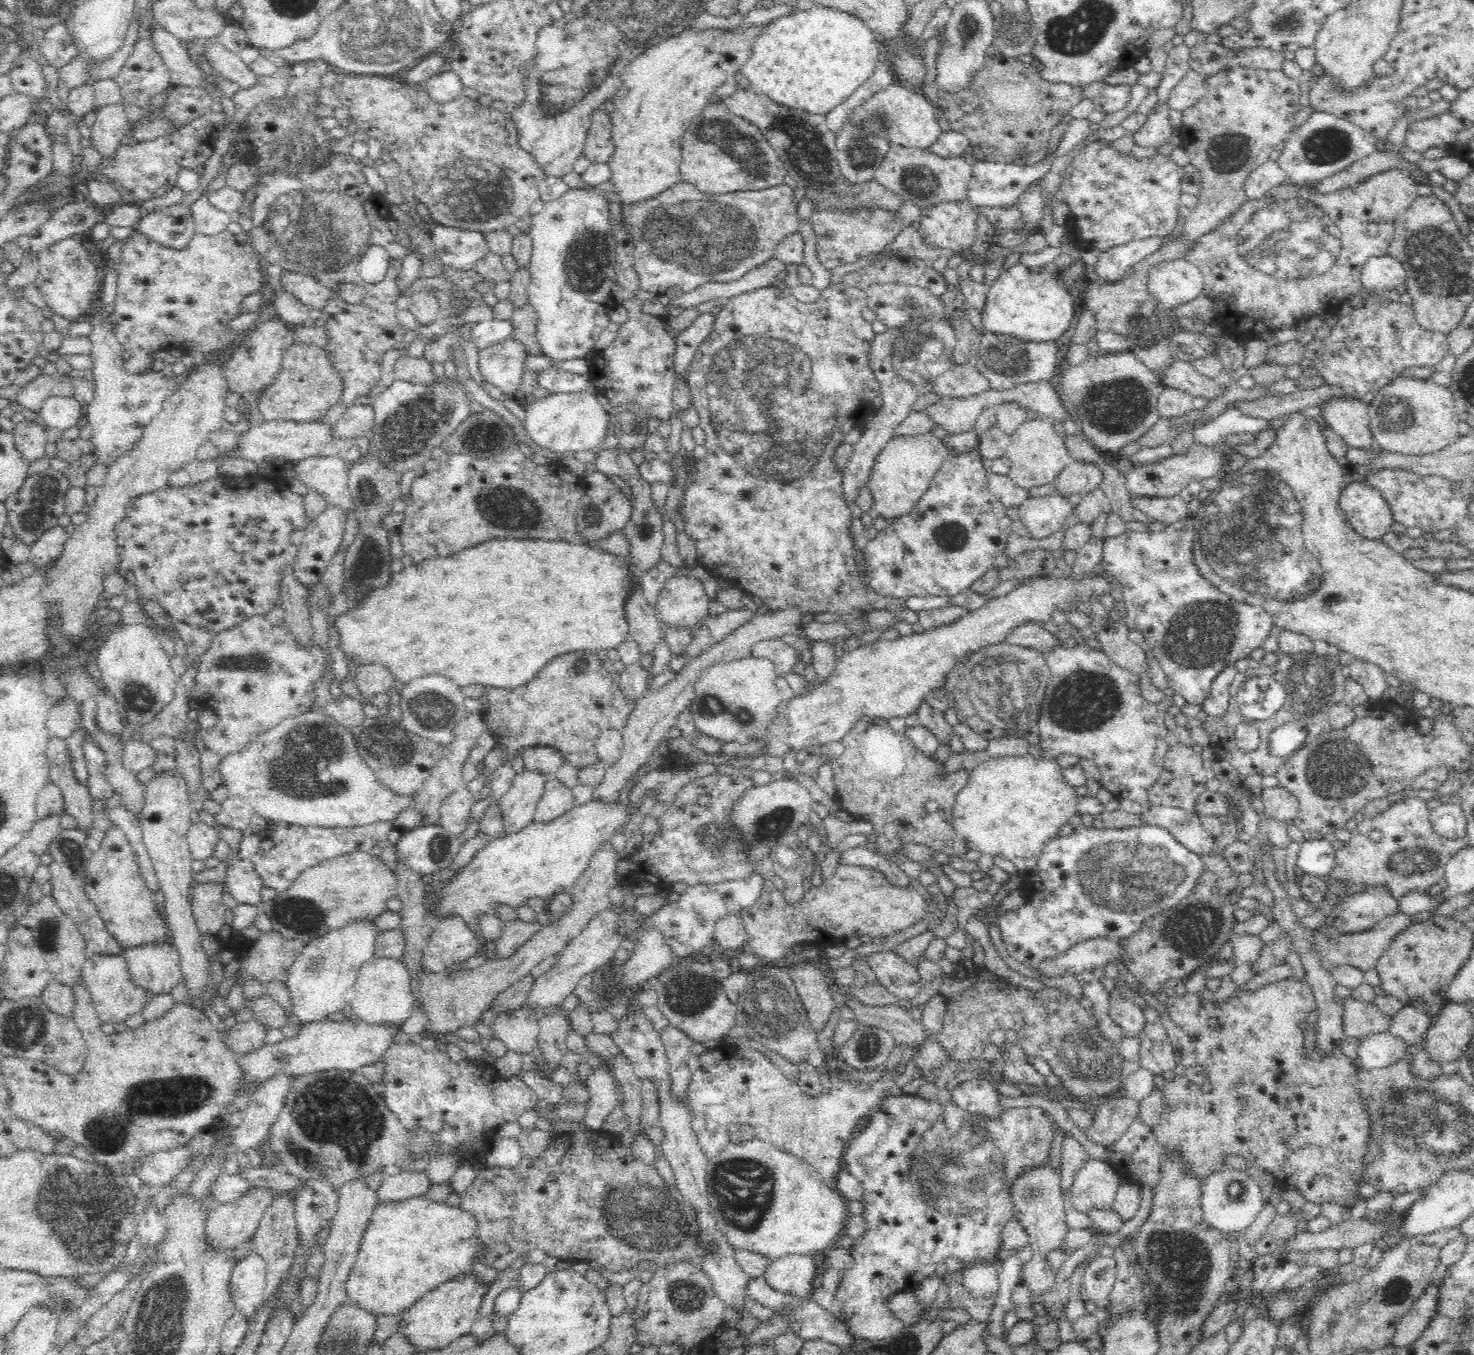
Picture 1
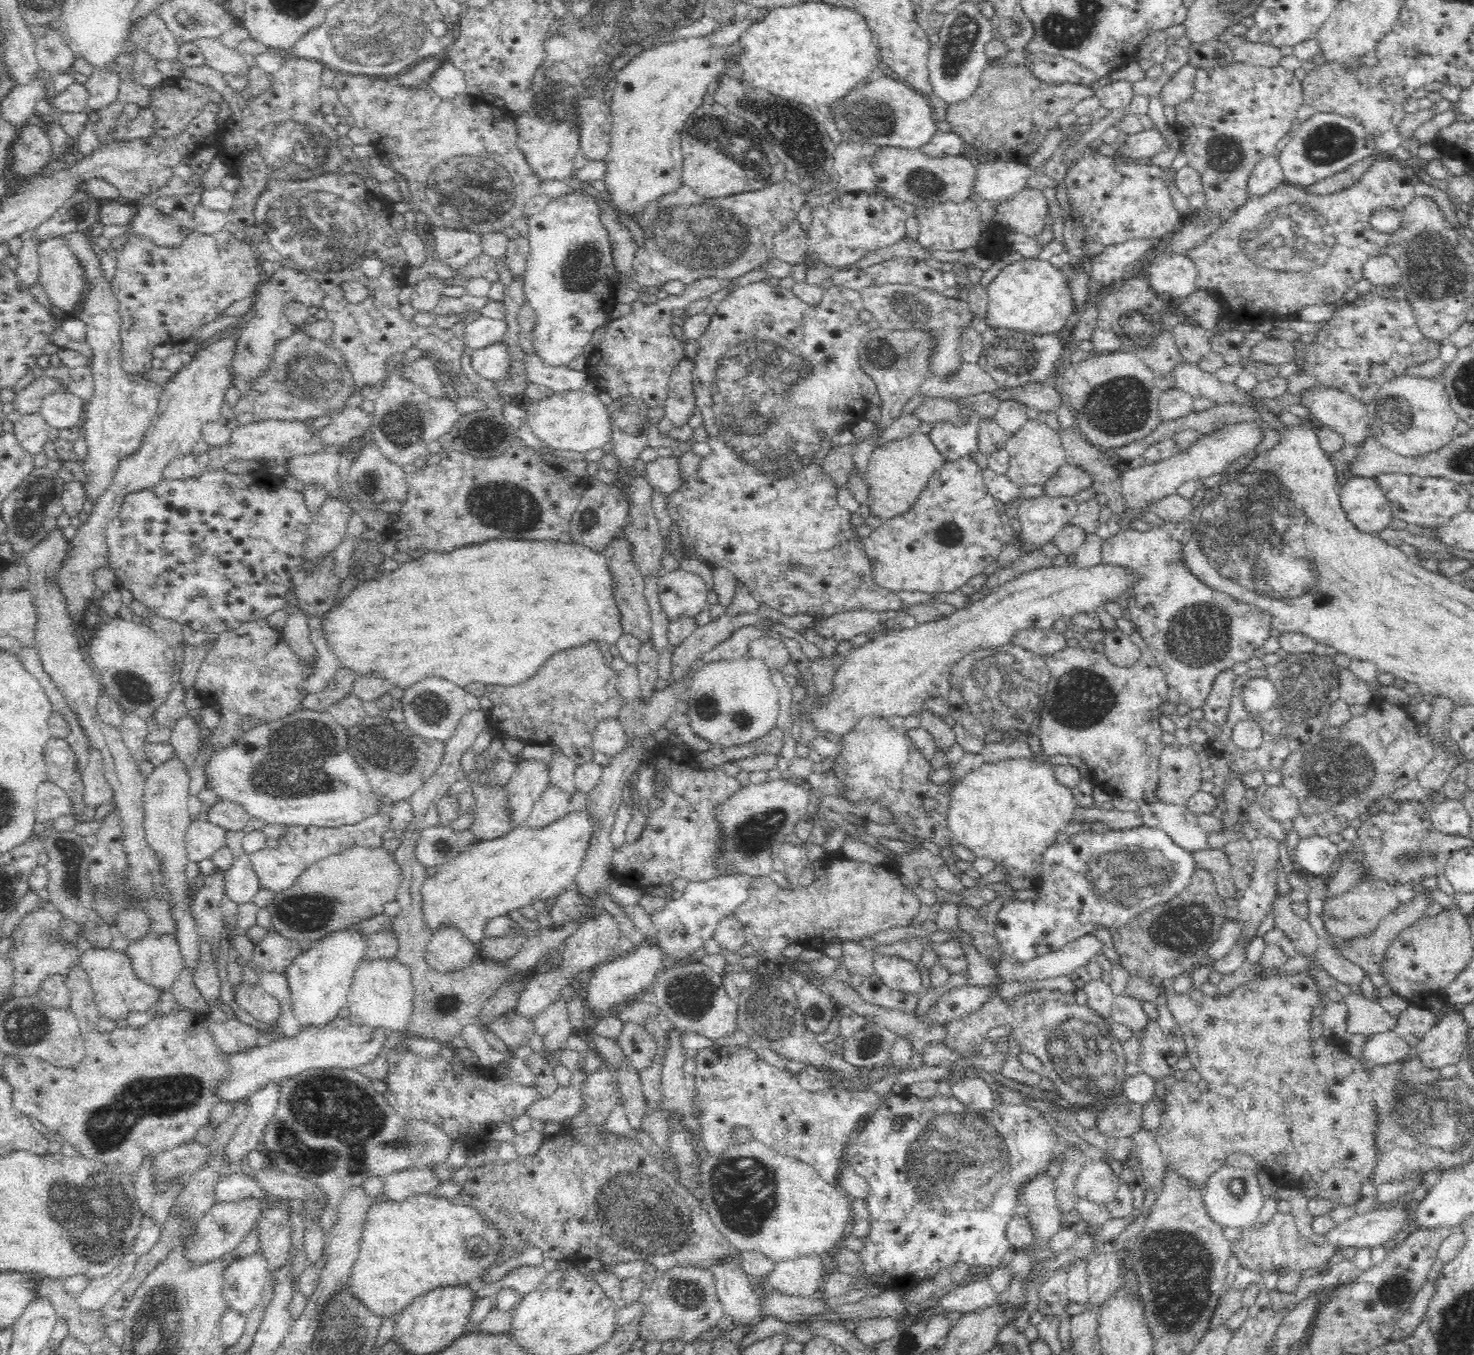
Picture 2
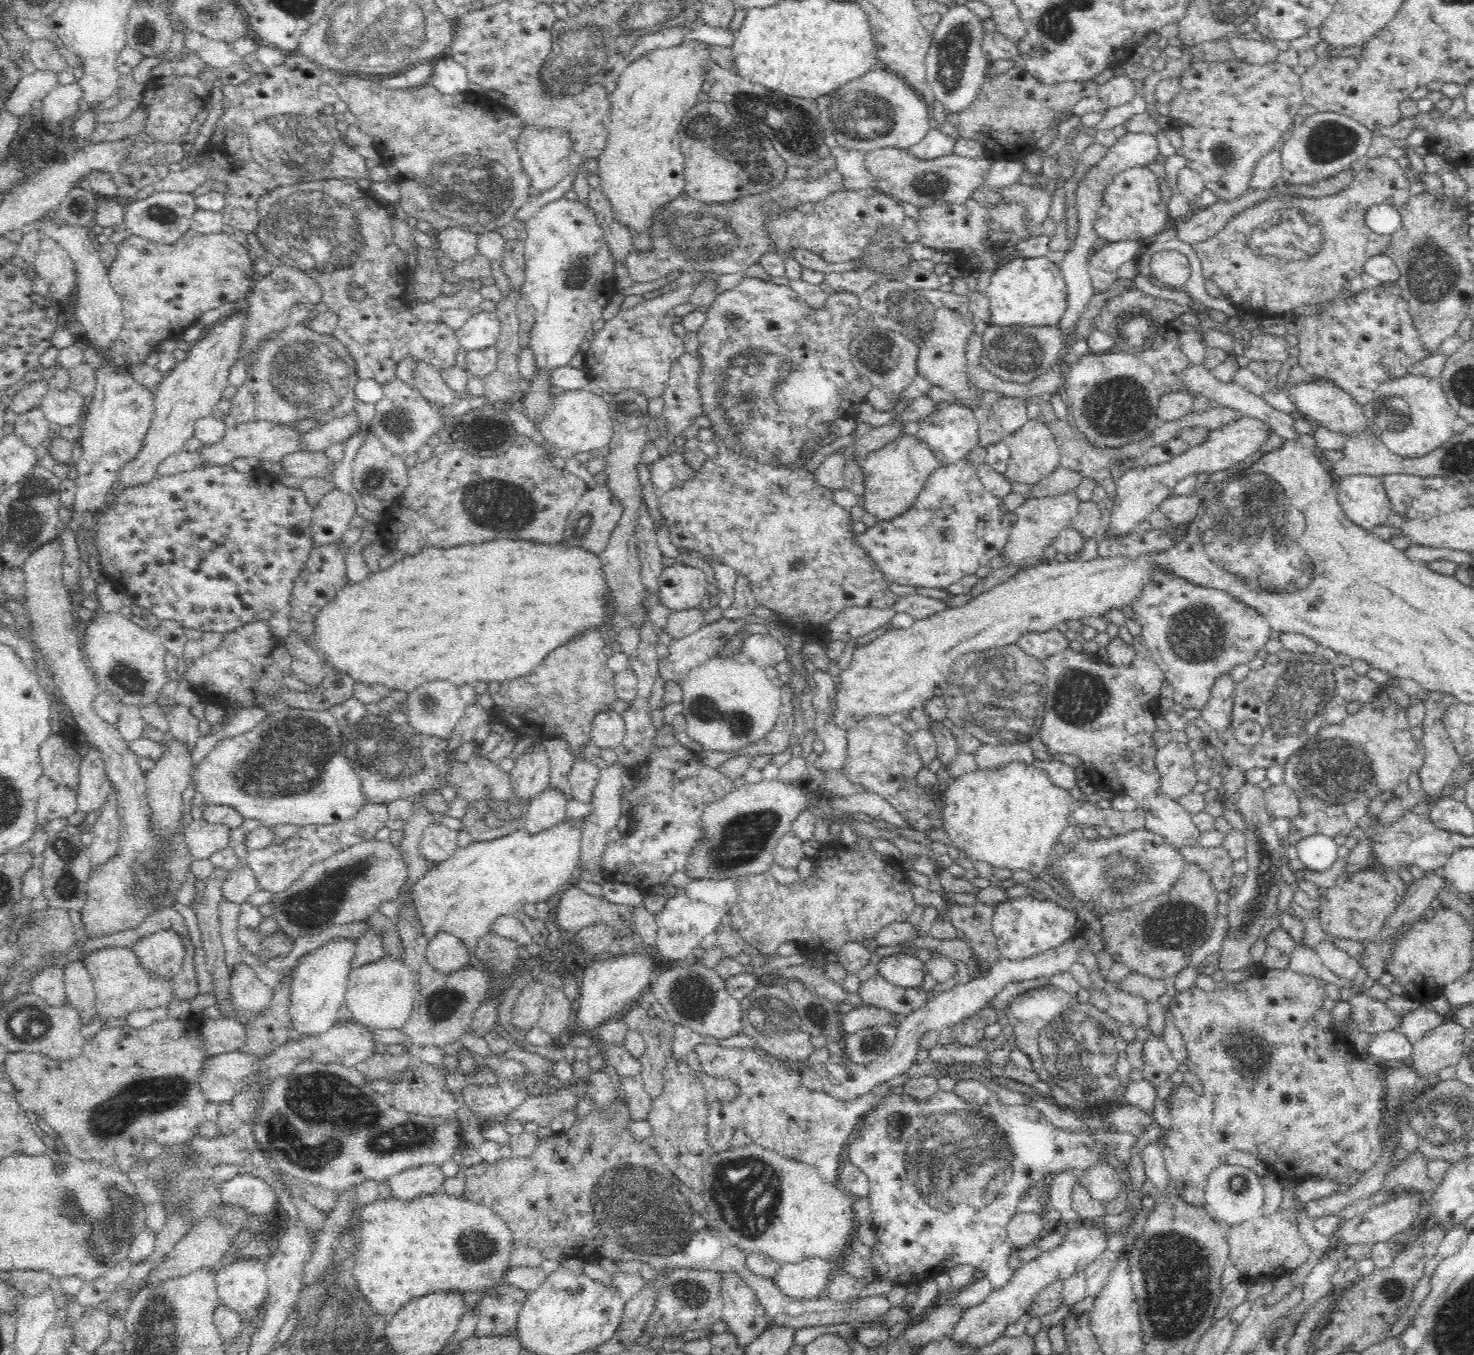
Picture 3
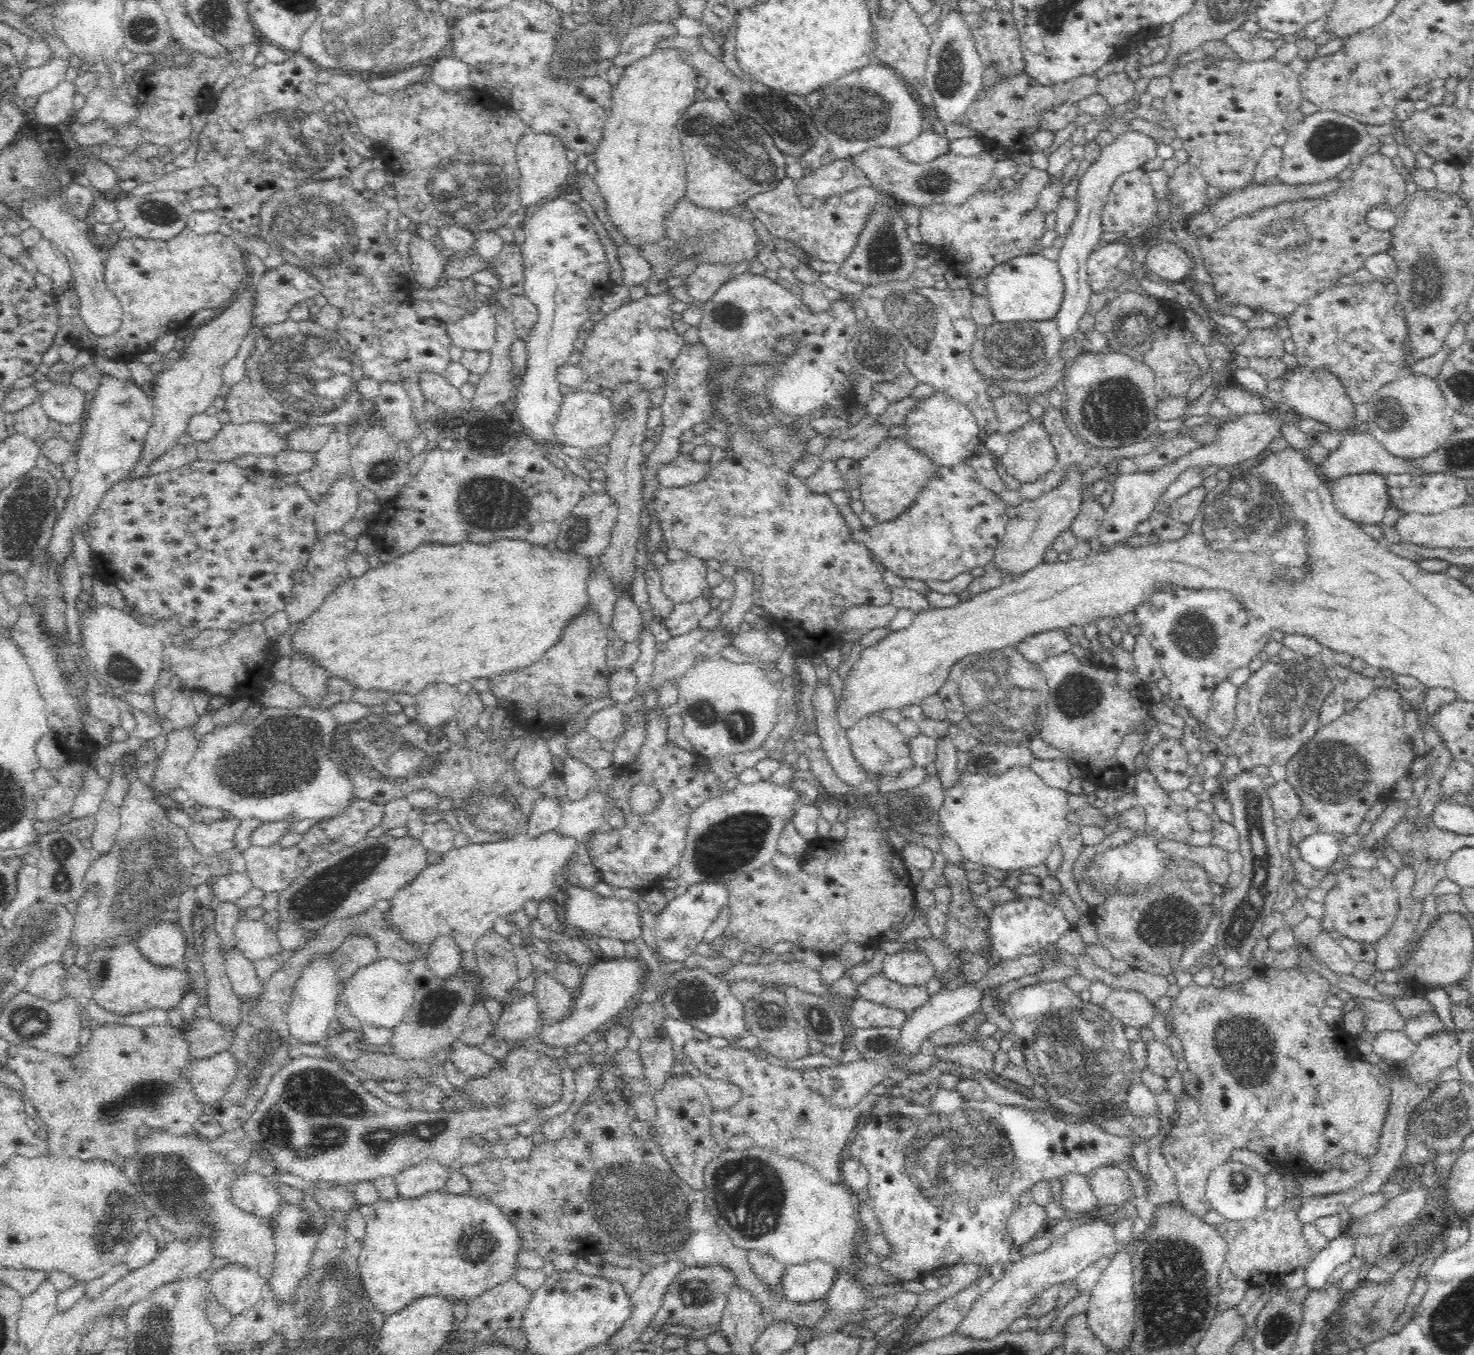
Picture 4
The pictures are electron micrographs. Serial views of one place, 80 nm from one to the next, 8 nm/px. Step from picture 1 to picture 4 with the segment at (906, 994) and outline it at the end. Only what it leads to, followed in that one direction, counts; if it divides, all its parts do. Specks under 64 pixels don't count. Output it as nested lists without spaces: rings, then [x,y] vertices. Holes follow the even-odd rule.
[[[903,950],[886,956],[882,974],[899,984],[915,986],[927,985],[930,980],[938,978],[934,961],[920,950]]]

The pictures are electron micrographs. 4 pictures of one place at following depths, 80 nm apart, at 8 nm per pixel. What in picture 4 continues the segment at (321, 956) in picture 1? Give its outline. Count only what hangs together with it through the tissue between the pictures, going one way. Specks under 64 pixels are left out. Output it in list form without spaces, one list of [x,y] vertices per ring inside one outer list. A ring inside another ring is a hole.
[[[318,960],[312,966],[306,968],[302,981],[293,994],[291,1006],[287,1013],[287,1025],[289,1035],[293,1036],[298,1042],[304,1044],[316,1044],[326,1036],[326,1026],[334,1018],[334,982],[335,970],[326,960]]]

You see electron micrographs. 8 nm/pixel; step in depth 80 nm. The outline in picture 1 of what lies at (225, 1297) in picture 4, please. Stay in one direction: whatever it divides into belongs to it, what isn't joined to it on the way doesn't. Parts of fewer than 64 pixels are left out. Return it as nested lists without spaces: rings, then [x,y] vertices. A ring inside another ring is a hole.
[[[256,1252],[236,1261],[228,1278],[228,1298],[238,1313],[252,1318],[260,1308],[266,1273],[267,1262]]]

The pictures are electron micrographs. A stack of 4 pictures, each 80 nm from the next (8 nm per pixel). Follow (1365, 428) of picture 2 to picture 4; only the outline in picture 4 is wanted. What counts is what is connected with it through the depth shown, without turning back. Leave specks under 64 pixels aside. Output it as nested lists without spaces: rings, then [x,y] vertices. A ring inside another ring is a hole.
[[[1298,366],[1294,370],[1289,370],[1280,391],[1283,398],[1282,406],[1301,414],[1306,419],[1313,418],[1315,421],[1325,423],[1331,430],[1355,424],[1352,421],[1354,417],[1350,413],[1353,402],[1348,399],[1346,387],[1329,368]]]

